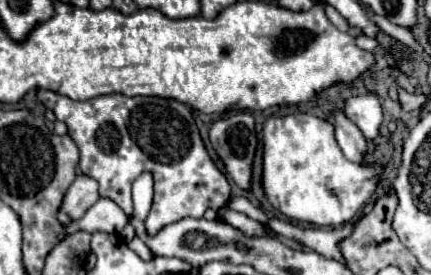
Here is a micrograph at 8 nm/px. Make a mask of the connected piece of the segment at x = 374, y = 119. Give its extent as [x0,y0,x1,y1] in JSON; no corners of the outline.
[345,96,383,140]

